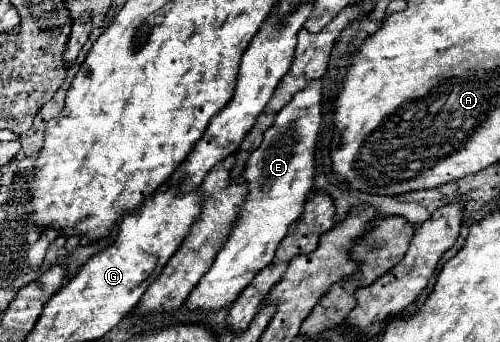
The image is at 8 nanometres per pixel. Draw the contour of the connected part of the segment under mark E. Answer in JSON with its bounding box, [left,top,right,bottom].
[187,79,325,311]

